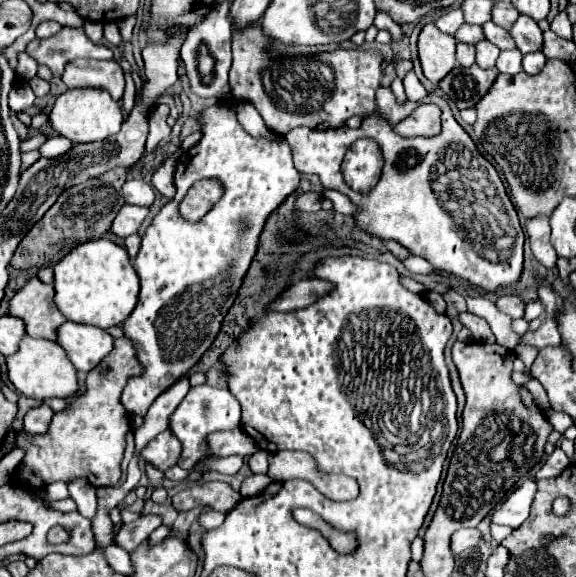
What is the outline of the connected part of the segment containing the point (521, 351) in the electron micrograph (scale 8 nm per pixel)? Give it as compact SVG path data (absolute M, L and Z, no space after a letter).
M518 346L514 352L526 364L526 372L528 372L530 366L532 366L532 362L534 362L534 358L536 358L536 354L538 354L538 350L532 348L532 346Z

